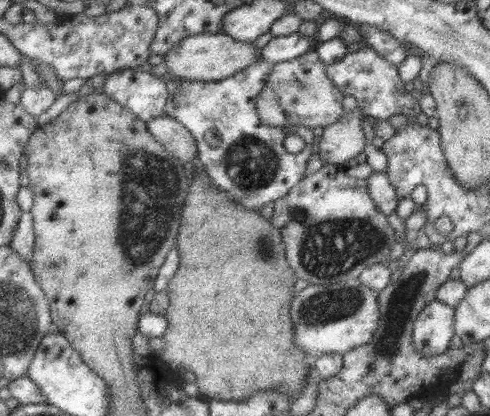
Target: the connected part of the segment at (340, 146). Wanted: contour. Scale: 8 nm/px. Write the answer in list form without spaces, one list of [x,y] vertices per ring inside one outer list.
[[[357,108],[353,113],[343,112],[338,121],[323,129],[322,139],[318,142],[315,151],[324,164],[341,166],[362,151],[363,119],[364,115]]]

